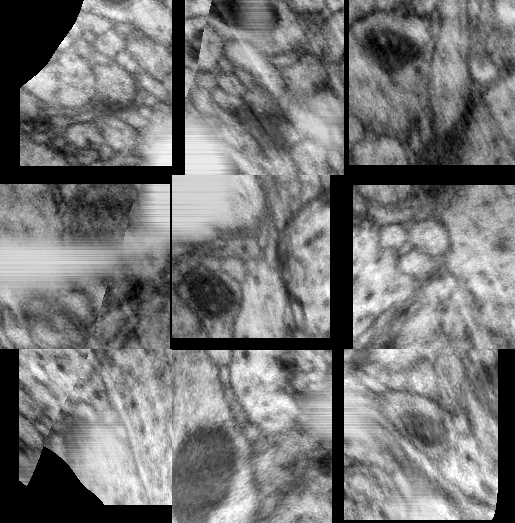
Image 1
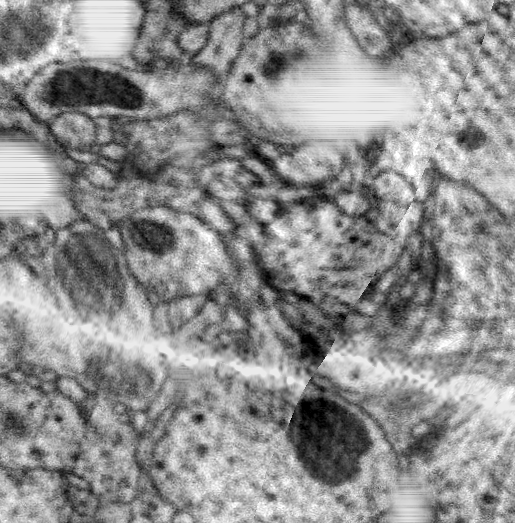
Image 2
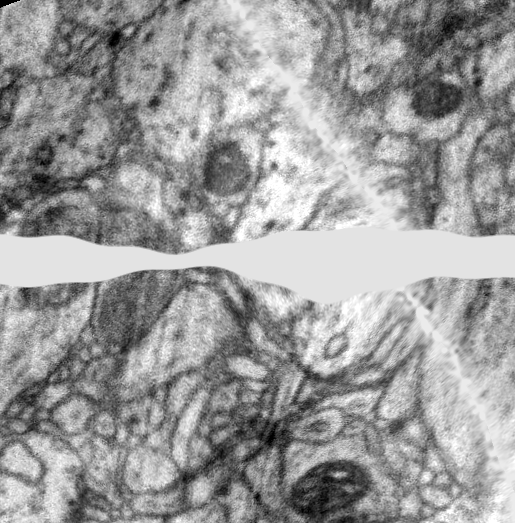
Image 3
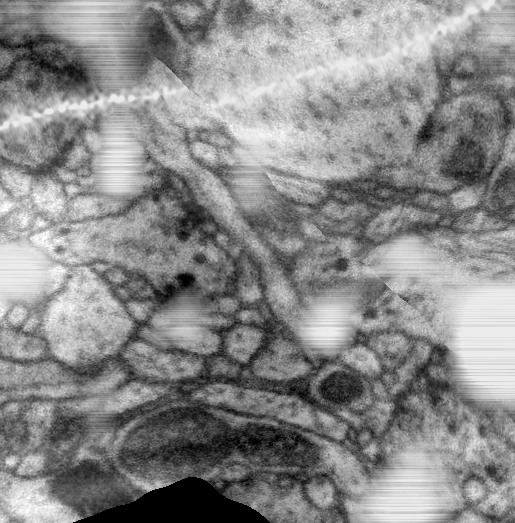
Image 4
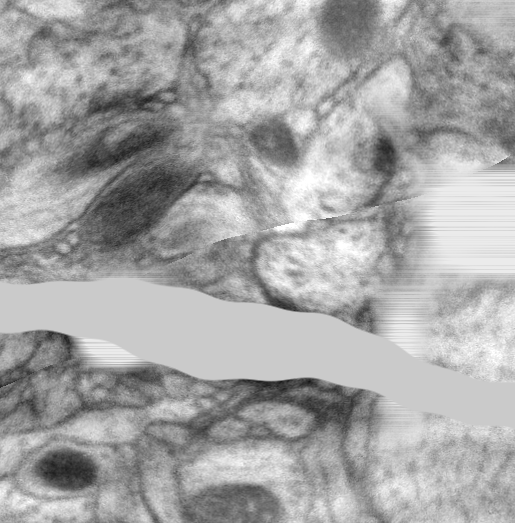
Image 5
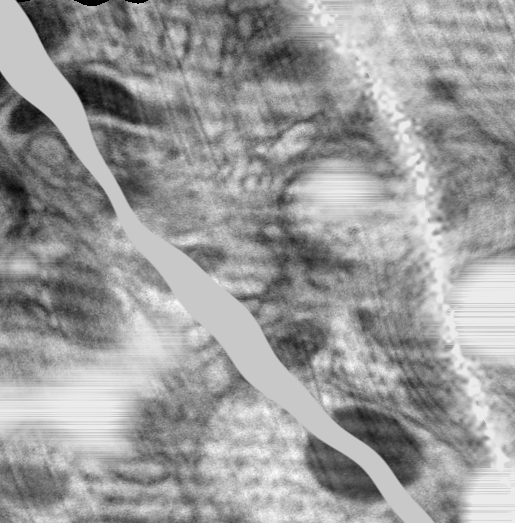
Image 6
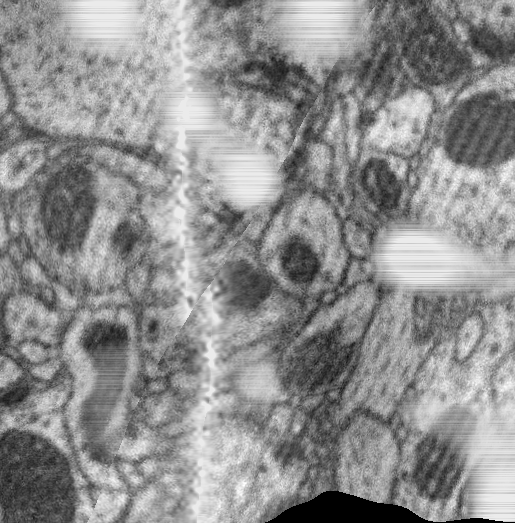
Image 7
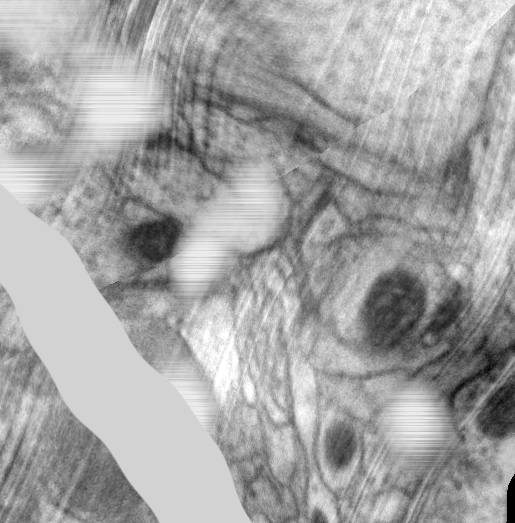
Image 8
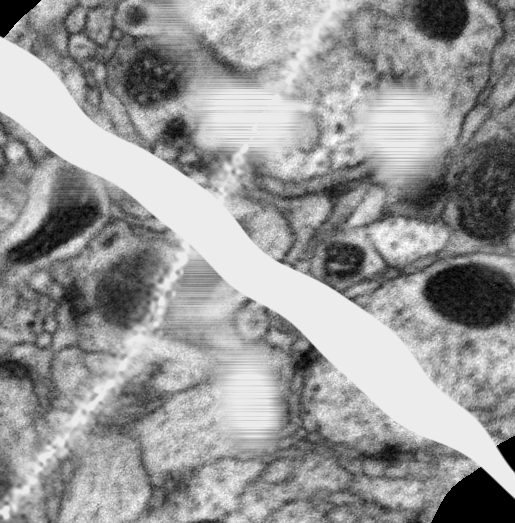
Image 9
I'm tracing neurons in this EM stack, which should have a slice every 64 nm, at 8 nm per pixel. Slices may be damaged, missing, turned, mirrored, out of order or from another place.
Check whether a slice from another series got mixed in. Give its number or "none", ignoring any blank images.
4

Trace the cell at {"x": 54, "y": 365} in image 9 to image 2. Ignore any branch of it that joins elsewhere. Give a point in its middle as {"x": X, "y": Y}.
{"x": 58, "y": 211}

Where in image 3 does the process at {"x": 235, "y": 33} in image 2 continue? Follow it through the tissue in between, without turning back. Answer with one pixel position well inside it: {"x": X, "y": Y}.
{"x": 260, "y": 468}

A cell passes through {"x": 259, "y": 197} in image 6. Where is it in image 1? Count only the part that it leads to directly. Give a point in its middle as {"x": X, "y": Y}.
{"x": 310, "y": 159}

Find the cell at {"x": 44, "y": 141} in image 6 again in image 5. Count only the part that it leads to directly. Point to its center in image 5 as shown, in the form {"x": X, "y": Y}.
{"x": 55, "y": 398}

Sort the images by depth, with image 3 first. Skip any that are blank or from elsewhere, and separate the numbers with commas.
3, 8, 5, 1, 2, 6, 7, 9

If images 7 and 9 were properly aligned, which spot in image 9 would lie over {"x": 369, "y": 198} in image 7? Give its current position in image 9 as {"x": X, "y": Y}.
{"x": 324, "y": 268}

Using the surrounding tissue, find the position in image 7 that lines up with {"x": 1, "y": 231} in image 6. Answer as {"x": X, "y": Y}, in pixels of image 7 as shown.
{"x": 249, "y": 439}

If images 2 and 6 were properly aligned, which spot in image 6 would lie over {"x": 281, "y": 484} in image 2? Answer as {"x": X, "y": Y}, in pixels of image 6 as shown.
{"x": 309, "y": 512}

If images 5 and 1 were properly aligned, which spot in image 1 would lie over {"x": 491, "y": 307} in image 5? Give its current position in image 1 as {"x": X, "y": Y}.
{"x": 495, "y": 313}

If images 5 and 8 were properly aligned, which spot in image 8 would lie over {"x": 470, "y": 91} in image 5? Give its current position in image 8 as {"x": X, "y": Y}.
{"x": 110, "y": 51}

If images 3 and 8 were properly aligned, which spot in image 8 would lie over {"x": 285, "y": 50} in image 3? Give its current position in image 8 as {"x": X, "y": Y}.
{"x": 29, "y": 151}

